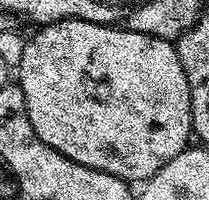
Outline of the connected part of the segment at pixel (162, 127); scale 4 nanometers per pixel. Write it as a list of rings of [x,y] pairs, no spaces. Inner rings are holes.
[[[57,20],[54,24],[42,24],[36,29],[37,33],[26,39],[23,58],[19,65],[21,81],[19,87],[25,99],[25,109],[31,118],[31,126],[35,134],[47,146],[59,150],[67,158],[71,158],[76,164],[91,166],[95,170],[103,170],[115,178],[126,182],[144,182],[150,180],[167,162],[175,159],[180,152],[190,147],[193,131],[193,115],[191,114],[191,90],[187,86],[187,74],[183,74],[183,66],[179,62],[179,54],[176,47],[170,41],[160,40],[147,34],[131,32],[121,26],[108,24],[92,24],[90,20]]]

